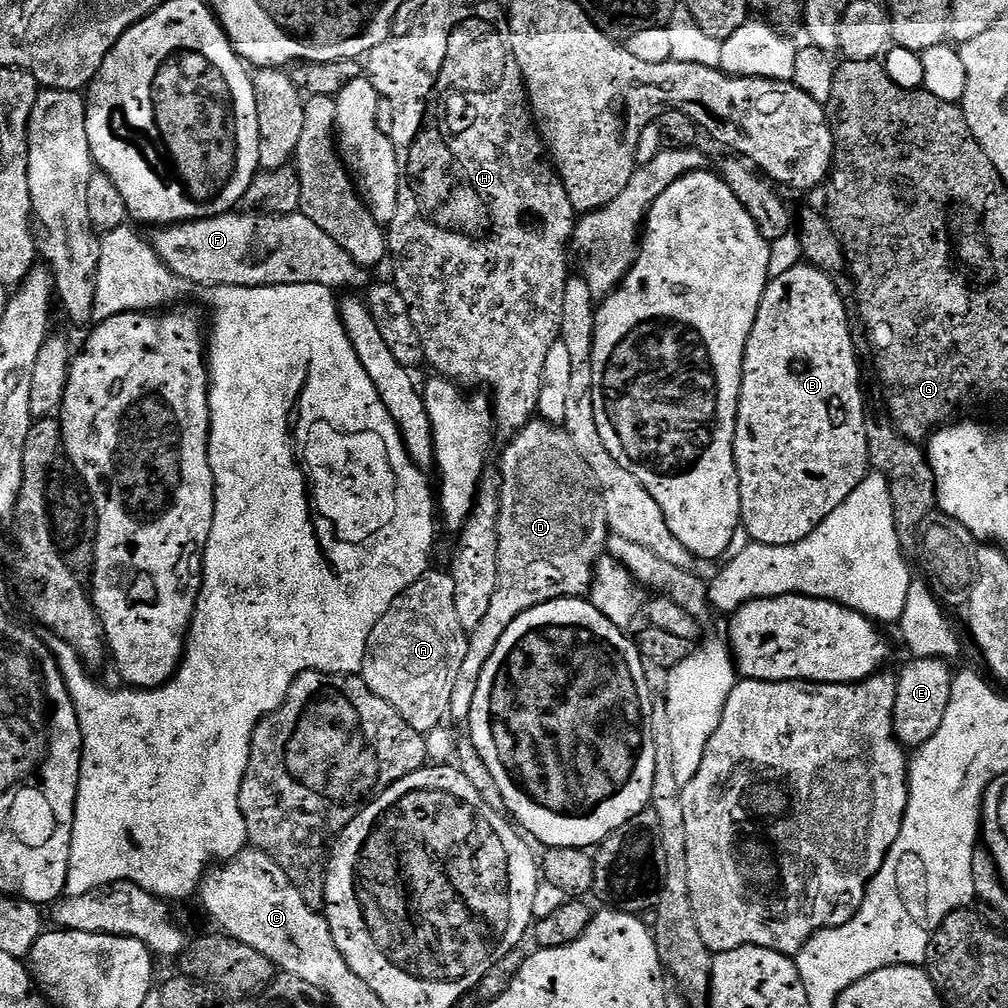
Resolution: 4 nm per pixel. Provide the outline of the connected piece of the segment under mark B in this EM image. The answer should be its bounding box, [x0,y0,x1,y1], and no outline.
[732,262,868,546]

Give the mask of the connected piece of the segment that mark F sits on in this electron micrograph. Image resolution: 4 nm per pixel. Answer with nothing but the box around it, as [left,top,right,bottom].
[150,210,370,290]

